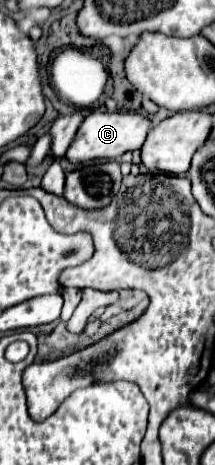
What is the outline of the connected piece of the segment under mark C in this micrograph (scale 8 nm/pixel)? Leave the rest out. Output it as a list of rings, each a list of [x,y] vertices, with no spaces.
[[[93,110],[81,128],[77,130],[77,138],[73,140],[73,146],[67,152],[67,158],[75,164],[85,164],[95,158],[113,160],[123,156],[125,152],[139,150],[147,138],[147,132],[151,130],[151,120],[139,112],[99,112]]]

